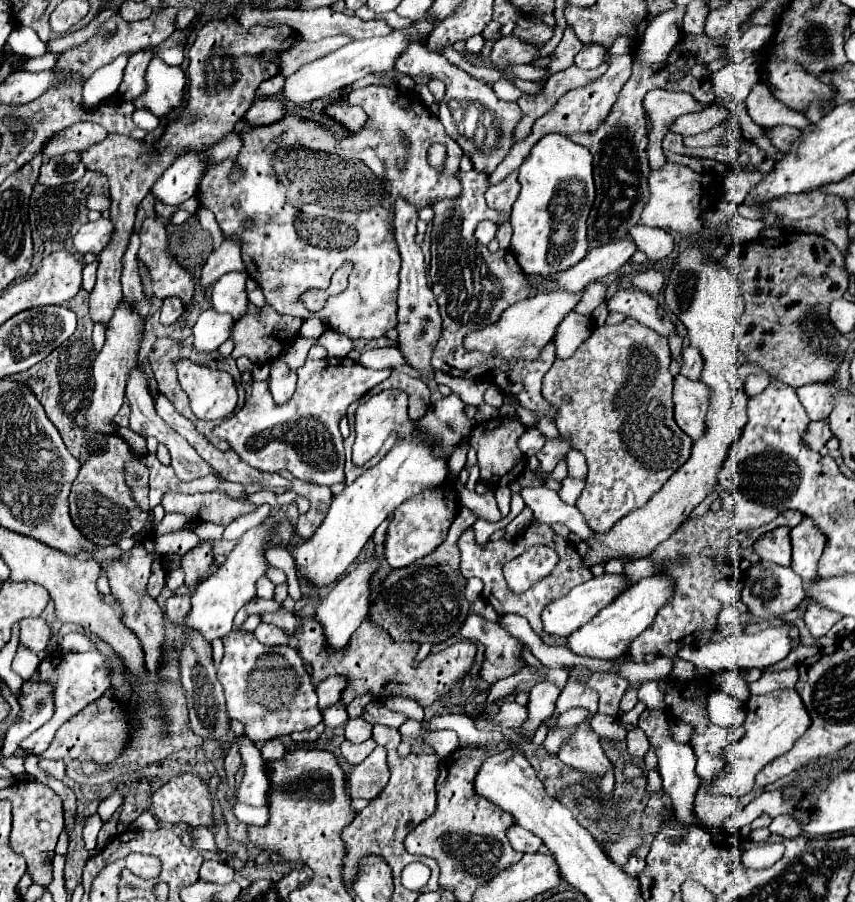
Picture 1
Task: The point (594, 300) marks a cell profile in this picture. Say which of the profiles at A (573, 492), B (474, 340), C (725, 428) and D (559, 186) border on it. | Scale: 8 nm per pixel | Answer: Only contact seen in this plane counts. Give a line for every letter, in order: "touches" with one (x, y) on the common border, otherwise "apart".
A: apart
B: touches (578, 301)
C: apart
D: apart

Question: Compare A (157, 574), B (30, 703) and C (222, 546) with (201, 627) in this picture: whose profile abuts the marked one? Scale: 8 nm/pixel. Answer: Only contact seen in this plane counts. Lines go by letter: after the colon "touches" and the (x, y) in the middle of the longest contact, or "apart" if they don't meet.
A: apart
B: apart
C: touches (233, 548)

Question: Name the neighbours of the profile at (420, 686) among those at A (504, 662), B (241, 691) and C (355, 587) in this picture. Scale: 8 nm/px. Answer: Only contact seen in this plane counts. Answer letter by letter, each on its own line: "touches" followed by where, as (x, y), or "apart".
A: touches (467, 639)
B: touches (299, 652)
C: touches (323, 636)

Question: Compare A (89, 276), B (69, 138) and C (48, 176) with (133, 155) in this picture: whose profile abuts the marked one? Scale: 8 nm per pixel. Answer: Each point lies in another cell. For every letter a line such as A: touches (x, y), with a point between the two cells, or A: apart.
A: touches (96, 276)
B: touches (95, 144)
C: touches (83, 162)

